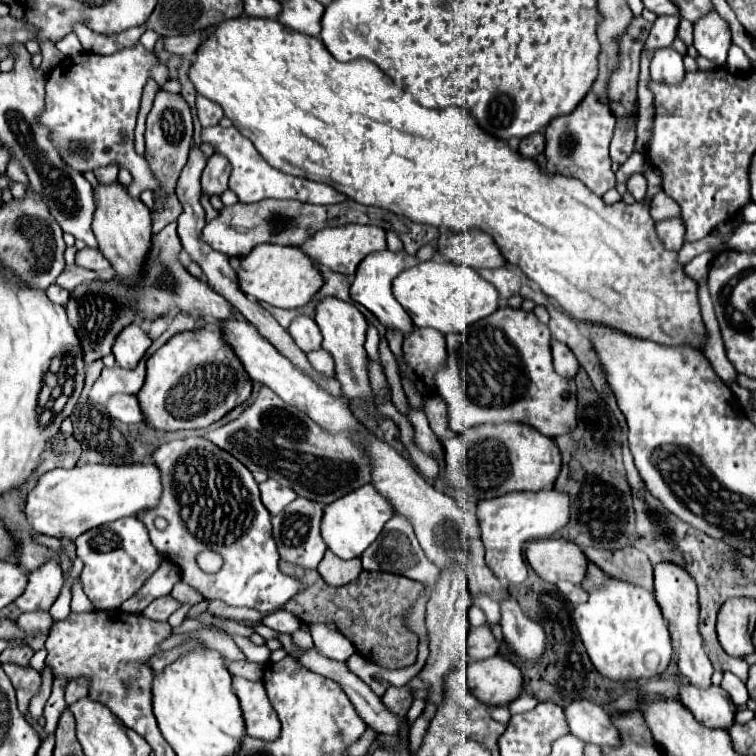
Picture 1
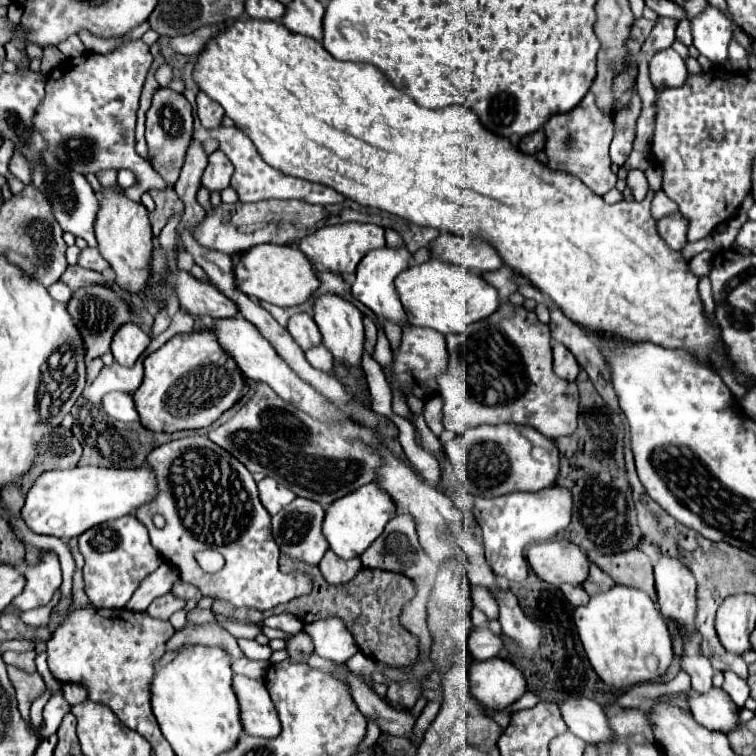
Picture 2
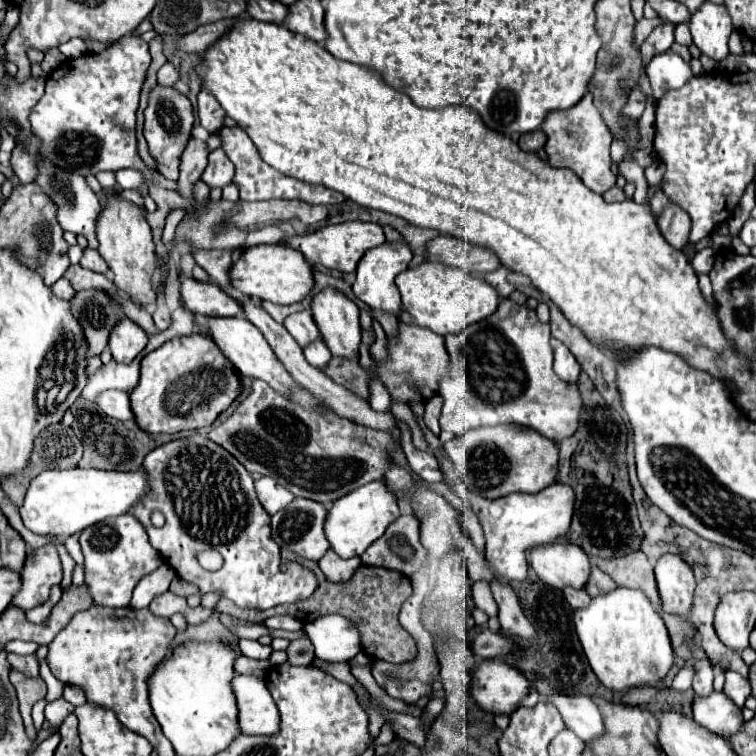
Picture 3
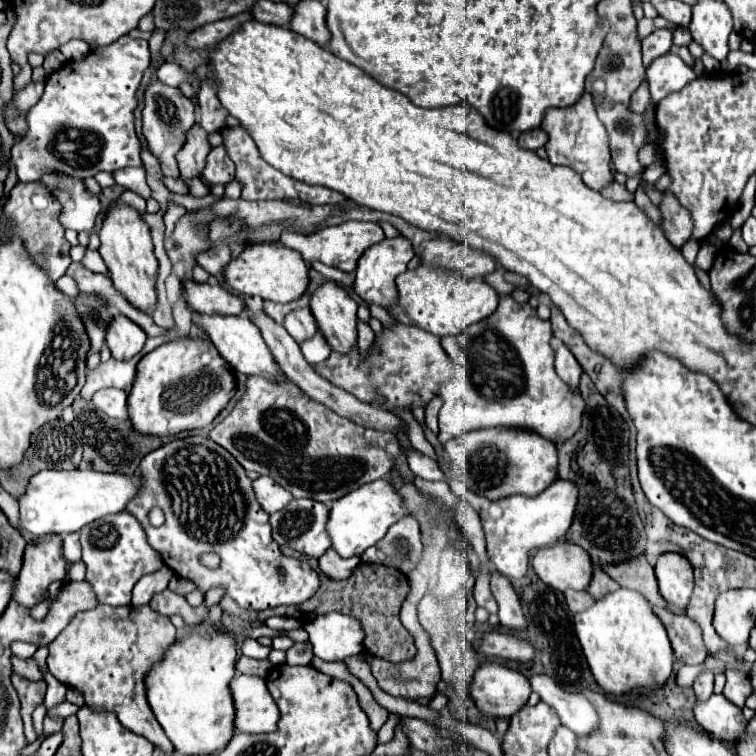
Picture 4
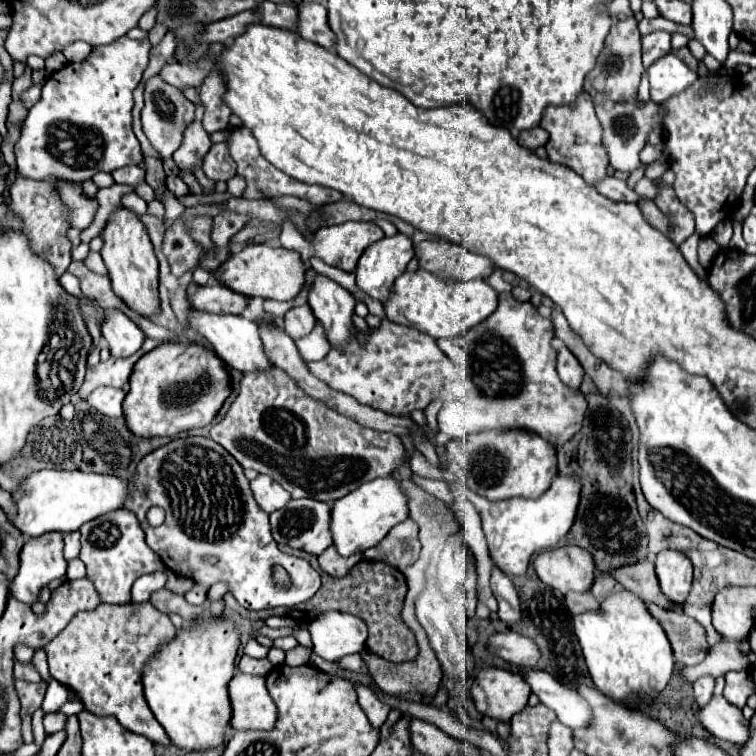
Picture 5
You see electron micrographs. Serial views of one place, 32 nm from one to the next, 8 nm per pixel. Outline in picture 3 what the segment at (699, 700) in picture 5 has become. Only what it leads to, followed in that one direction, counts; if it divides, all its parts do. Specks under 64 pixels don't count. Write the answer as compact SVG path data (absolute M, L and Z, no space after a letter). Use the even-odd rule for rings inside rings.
M700 660L700 662L688 662L690 666L696 668L696 676L694 676L694 692L696 696L708 696L712 692L712 680L714 680L714 670L708 664L708 660Z

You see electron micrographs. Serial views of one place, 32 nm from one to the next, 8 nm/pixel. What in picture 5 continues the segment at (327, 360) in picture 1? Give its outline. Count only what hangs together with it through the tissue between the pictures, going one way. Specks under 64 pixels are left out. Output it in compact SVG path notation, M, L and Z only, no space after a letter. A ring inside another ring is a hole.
M316 324L314 330L298 340L294 340L300 356L308 362L312 360L320 360L320 356L324 356L324 352L328 352L330 348L330 342L326 340L326 332L322 328L322 324Z

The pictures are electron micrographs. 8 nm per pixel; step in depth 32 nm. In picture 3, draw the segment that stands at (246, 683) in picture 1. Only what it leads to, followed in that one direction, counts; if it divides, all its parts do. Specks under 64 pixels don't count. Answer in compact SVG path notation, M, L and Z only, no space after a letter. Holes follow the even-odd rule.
M236 674L232 680L232 690L238 706L240 732L264 736L278 732L278 708L262 678Z

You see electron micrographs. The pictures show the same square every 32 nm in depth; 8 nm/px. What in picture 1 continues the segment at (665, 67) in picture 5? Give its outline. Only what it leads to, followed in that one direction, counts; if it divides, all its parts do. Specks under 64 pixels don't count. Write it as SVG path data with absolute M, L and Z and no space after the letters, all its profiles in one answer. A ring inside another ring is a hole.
M660 48L650 60L650 76L660 84L680 84L684 80L682 56L674 48Z

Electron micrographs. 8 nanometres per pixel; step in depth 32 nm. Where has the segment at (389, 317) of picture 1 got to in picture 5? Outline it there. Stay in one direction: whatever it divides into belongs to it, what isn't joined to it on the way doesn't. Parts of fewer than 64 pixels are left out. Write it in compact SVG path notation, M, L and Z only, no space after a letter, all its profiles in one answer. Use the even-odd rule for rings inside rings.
M396 234L396 236L384 236L384 240L378 240L374 244L370 244L364 254L358 260L358 268L356 268L356 284L360 290L364 290L368 296L376 298L376 300L384 300L390 294L390 288L394 284L394 280L404 274L406 264L414 258L414 248L412 248L412 240L404 234Z

